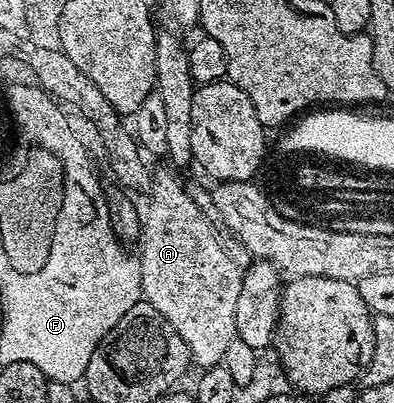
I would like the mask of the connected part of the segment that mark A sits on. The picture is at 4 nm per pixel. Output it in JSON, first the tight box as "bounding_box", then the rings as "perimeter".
{"bounding_box":[138,168,242,369],"perimeter":[[[171,168],[168,169],[155,170],[151,174],[148,191],[148,195],[151,195],[150,205],[140,231],[141,240],[144,241],[142,257],[138,259],[140,291],[145,302],[160,312],[170,327],[183,337],[193,364],[209,369],[223,360],[230,341],[237,336],[235,315],[242,269],[222,245],[214,229],[215,224],[196,208],[196,203],[187,195],[185,184],[179,181]]]}

